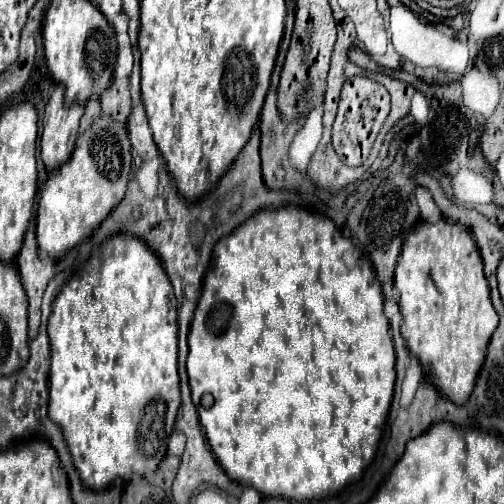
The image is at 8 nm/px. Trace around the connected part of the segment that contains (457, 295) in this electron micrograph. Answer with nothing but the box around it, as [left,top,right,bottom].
[394,220,498,404]

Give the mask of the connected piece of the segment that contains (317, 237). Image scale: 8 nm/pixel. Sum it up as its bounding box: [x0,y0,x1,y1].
[188,208,396,502]

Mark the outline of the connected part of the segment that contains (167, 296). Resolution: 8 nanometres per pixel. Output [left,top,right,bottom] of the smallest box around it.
[48,234,180,490]

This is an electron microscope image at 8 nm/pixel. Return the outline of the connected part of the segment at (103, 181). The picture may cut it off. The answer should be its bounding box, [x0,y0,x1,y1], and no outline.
[36,118,132,260]

